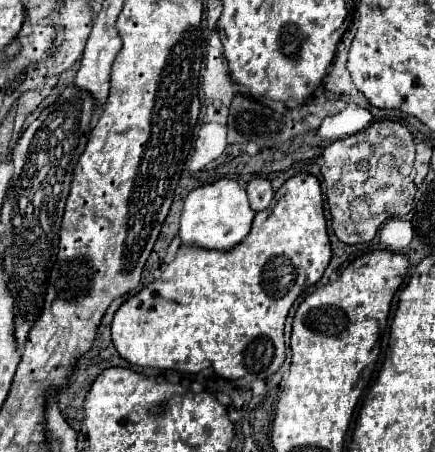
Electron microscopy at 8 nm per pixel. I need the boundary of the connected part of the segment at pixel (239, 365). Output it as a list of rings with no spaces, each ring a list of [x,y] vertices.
[[[297,173],[291,179],[287,179],[283,183],[283,187],[279,189],[279,193],[275,193],[273,203],[259,211],[255,215],[253,227],[249,231],[249,235],[233,249],[229,251],[207,251],[207,249],[197,249],[193,245],[181,245],[177,257],[163,269],[163,275],[159,277],[159,281],[149,283],[147,287],[143,287],[137,295],[129,297],[115,313],[113,323],[111,323],[111,337],[113,337],[113,345],[119,351],[119,355],[123,359],[127,359],[131,365],[139,365],[139,367],[155,367],[155,369],[173,369],[173,371],[181,371],[181,373],[199,373],[201,369],[215,369],[217,375],[221,375],[223,379],[241,383],[241,385],[249,385],[257,379],[269,379],[269,375],[273,375],[285,361],[285,343],[283,343],[283,325],[285,325],[285,317],[289,313],[289,309],[293,307],[295,299],[301,295],[301,291],[305,287],[315,285],[325,267],[331,261],[331,245],[329,245],[329,235],[327,235],[327,221],[325,221],[325,211],[323,211],[323,195],[321,195],[321,185],[317,181],[315,175],[311,173]]]

